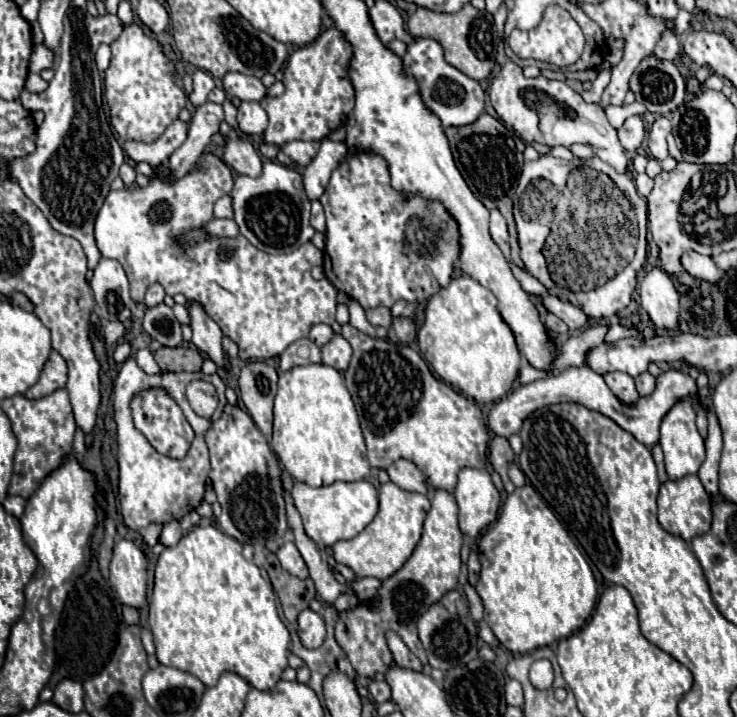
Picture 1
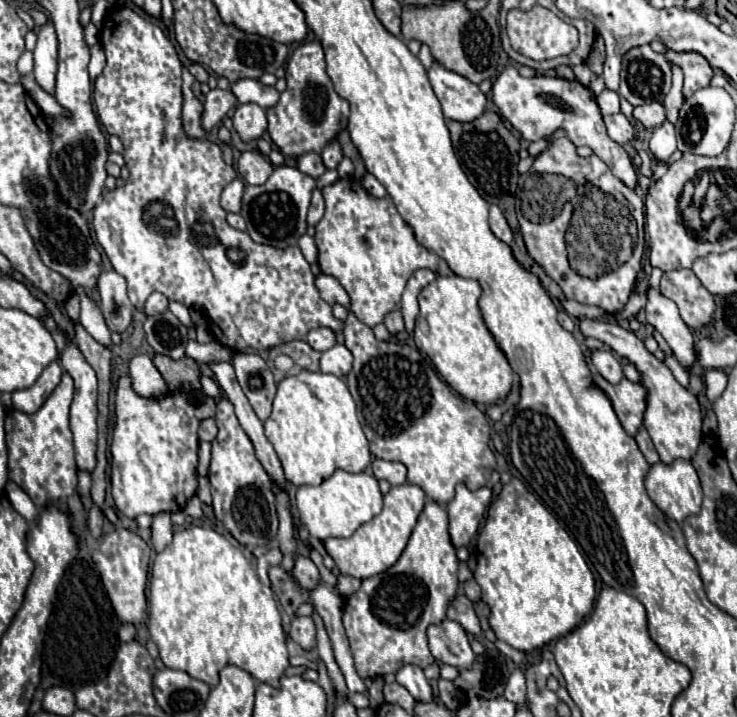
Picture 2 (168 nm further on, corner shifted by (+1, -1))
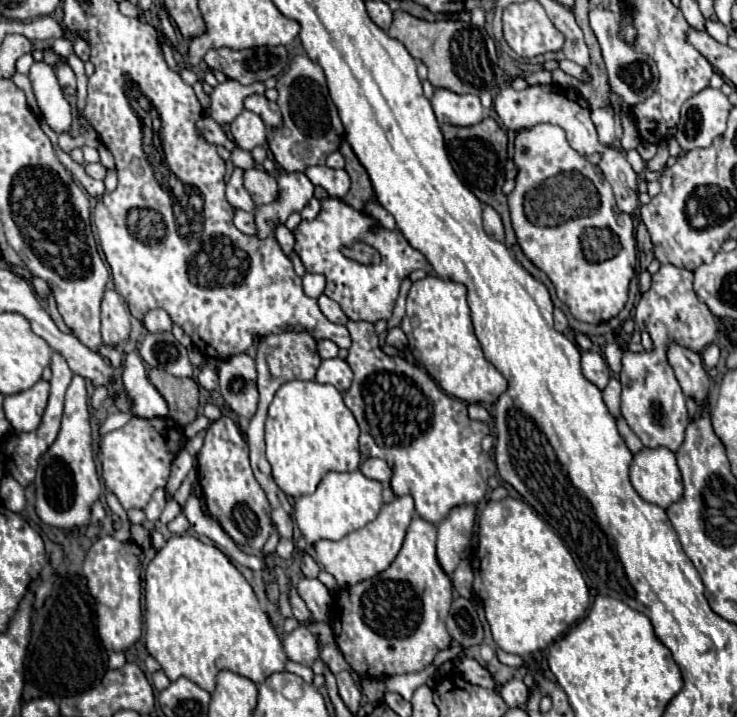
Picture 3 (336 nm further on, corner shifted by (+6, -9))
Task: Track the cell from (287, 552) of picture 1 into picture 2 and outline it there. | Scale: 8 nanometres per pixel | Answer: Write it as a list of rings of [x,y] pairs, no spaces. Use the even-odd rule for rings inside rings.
[[[297,556],[295,560],[295,568],[293,568],[293,576],[299,580],[299,584],[305,590],[315,590],[321,584],[321,576],[317,566],[307,558],[307,556]]]

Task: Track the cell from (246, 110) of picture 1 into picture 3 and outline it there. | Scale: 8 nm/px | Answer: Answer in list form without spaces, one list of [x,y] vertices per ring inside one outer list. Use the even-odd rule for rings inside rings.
[[[242,110],[236,120],[230,124],[234,142],[242,150],[252,150],[254,146],[266,144],[266,126],[262,118],[250,110]]]

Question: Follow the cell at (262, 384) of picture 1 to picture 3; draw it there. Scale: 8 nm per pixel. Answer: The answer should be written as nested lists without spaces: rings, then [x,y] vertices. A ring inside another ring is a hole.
[[[236,354],[222,360],[220,370],[220,392],[226,404],[240,416],[252,418],[258,410],[258,388],[256,388],[256,366],[248,354]]]

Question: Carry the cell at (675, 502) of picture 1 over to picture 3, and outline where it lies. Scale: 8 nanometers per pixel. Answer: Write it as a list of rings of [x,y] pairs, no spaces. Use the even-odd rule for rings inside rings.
[[[644,448],[634,454],[630,466],[630,480],[636,492],[650,504],[668,508],[682,500],[682,474],[676,456],[670,450]]]

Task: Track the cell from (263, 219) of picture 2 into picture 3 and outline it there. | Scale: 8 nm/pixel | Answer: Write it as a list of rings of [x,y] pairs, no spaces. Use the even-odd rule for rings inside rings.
[[[280,174],[278,178],[278,198],[270,204],[262,204],[254,208],[254,224],[256,224],[256,236],[268,238],[274,236],[276,228],[280,224],[286,224],[288,216],[292,212],[300,212],[306,202],[314,196],[314,184],[302,174]]]

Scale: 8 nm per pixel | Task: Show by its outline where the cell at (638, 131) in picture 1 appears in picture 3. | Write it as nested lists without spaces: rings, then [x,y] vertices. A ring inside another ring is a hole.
[[[596,108],[592,110],[592,122],[598,130],[598,138],[602,144],[610,146],[614,140],[616,140],[616,120],[614,120],[614,114],[604,110],[604,108]]]

